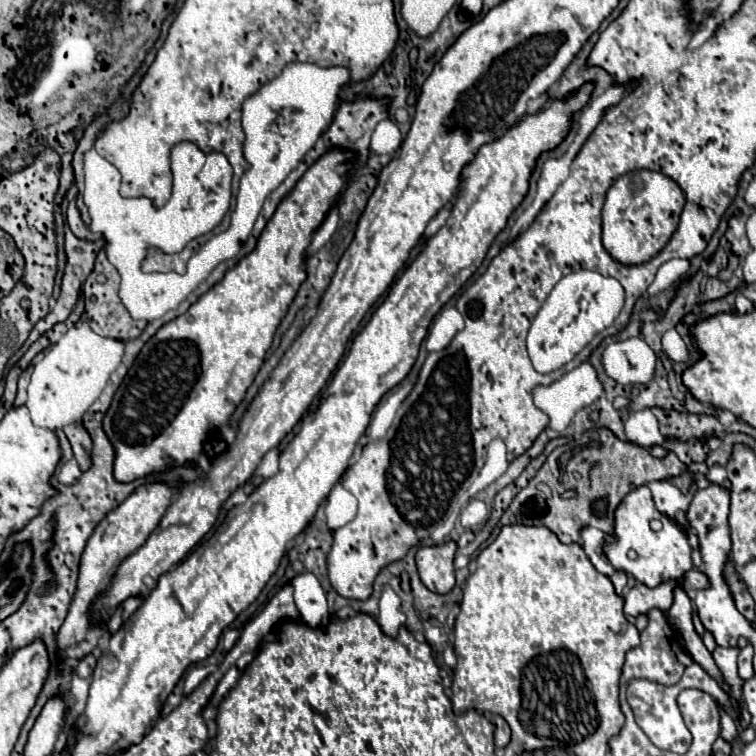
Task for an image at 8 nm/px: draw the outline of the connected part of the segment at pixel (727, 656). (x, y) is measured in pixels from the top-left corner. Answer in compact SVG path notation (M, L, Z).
M717 646L713 652L713 658L715 658L715 664L719 666L719 670L723 672L727 684L731 686L731 696L743 704L743 700L741 700L743 680L739 680L739 674L737 674L737 654L739 654L739 648Z

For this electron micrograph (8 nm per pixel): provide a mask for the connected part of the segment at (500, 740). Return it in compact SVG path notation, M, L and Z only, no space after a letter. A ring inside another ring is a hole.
M499 715L494 717L494 743L497 748L505 747L511 738L511 729L507 722Z

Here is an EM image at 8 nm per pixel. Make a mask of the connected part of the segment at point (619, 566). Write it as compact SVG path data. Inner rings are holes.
M639 486L633 492L629 492L617 506L615 510L615 530L613 530L613 538L605 542L603 546L605 556L609 558L609 562L613 564L615 570L623 570L625 574L633 576L637 582L655 588L657 584L665 582L665 580L681 580L683 574L687 570L691 570L693 562L691 562L691 546L687 542L687 536L667 518L663 516L651 498L651 492L647 486ZM653 518L659 518L663 522L663 528L659 532L653 532L649 528L649 522ZM635 550L637 558L629 558L627 552Z

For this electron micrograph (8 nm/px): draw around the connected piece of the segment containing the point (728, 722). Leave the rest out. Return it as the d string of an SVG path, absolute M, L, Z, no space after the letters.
M719 706L719 712L721 712L721 736L727 742L731 742L731 736L735 736L735 720L723 706Z

